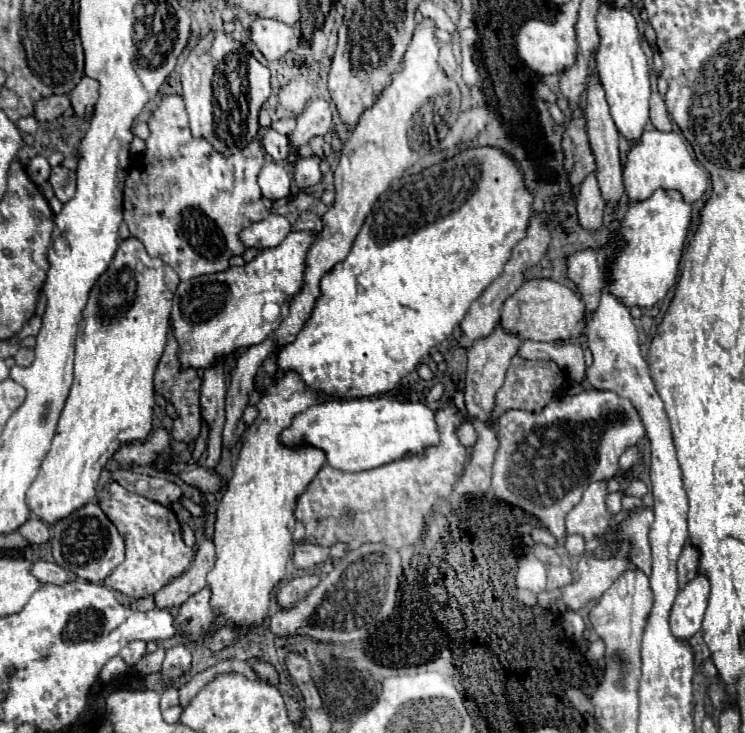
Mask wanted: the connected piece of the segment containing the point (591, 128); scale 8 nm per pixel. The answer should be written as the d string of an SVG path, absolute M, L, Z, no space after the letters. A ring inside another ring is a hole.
M596 76L590 80L588 86L588 106L586 106L586 122L588 122L588 138L590 138L590 148L592 154L596 156L596 166L598 166L598 184L602 190L602 196L606 202L618 202L624 184L622 184L622 166L620 166L620 156L618 156L618 128L610 116L608 102L604 98L604 88L600 88L600 82Z

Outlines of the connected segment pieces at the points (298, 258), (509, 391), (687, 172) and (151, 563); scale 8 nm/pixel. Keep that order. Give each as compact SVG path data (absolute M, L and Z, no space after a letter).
M292 230L284 244L276 248L264 248L244 266L234 266L226 272L180 282L174 294L172 328L180 344L178 356L184 368L208 368L208 364L212 364L216 358L216 352L224 352L226 356L236 348L260 344L274 334L274 330L282 324L282 318L276 322L266 322L262 318L262 306L266 302L276 302L280 304L284 318L288 316L292 298L304 286L306 254L314 240L316 234L310 230Z
M514 356L512 366L506 374L506 380L496 394L494 410L490 414L488 424L496 422L504 412L508 412L512 408L520 408L520 410L528 410L528 412L540 412L540 408L544 408L544 404L548 404L550 400L554 400L556 396L562 394L564 384L566 384L566 374L556 362L552 362L552 360L524 360L520 356Z
M650 130L644 132L640 144L632 146L628 152L624 166L624 184L626 194L632 196L632 200L646 200L648 196L652 196L654 190L662 186L664 190L680 190L684 200L696 202L708 190L708 172L700 162L692 158L680 132Z
M110 482L98 492L98 506L126 542L126 560L104 580L106 586L130 598L146 598L154 596L164 584L180 576L190 566L194 550L184 544L178 518L166 506L128 492L118 482Z

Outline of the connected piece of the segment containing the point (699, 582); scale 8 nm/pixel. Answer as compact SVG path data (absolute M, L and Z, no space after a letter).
M698 574L694 580L680 588L670 616L670 628L674 636L690 640L700 630L704 608L708 604L708 594L710 584L704 574Z

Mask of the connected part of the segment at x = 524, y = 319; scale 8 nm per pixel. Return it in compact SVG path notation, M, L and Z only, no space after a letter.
M534 278L526 280L504 302L500 322L508 332L516 332L522 340L538 340L538 342L570 340L578 338L586 328L586 306L582 298L570 288L548 278Z

